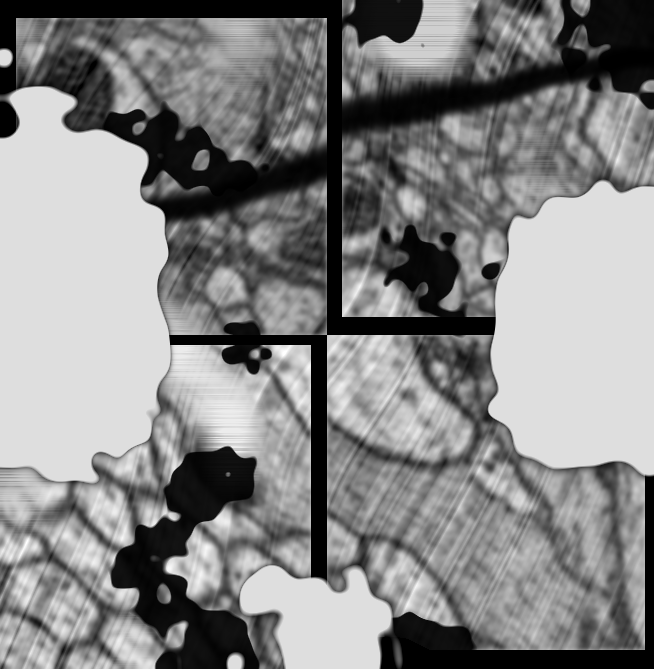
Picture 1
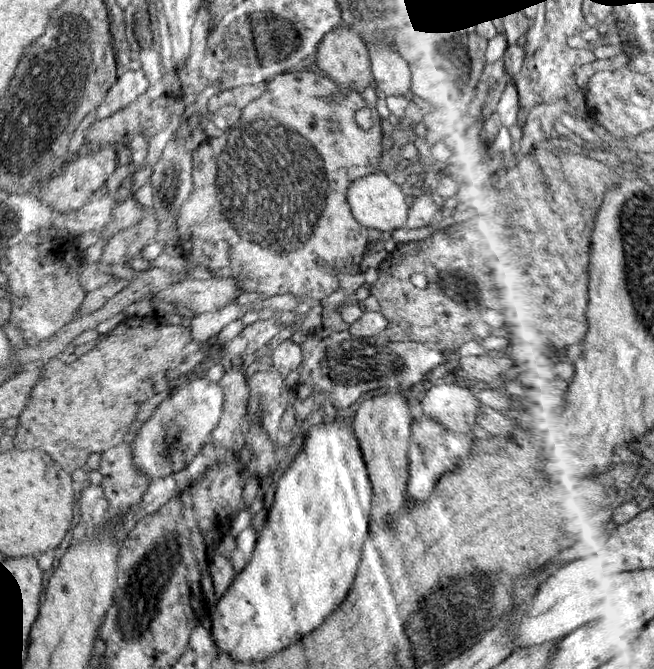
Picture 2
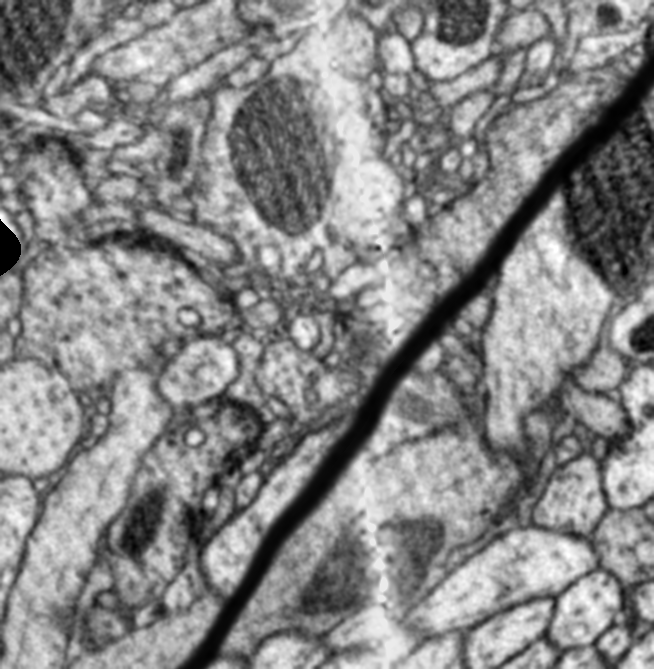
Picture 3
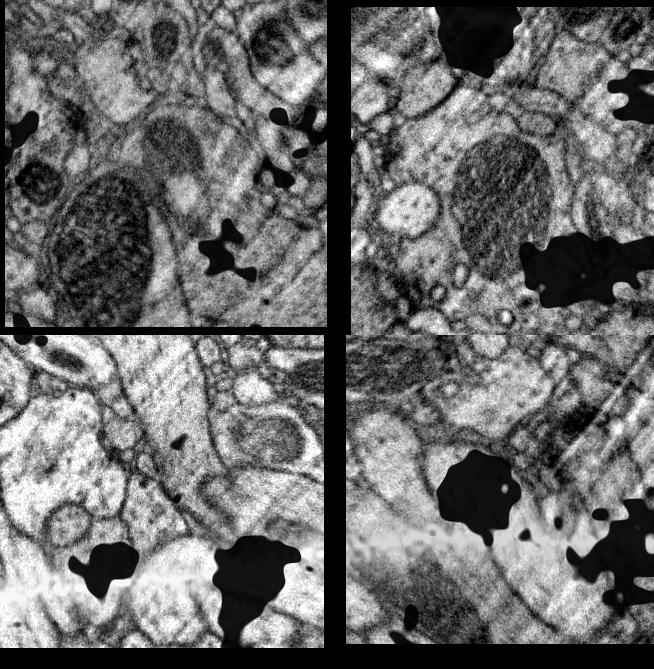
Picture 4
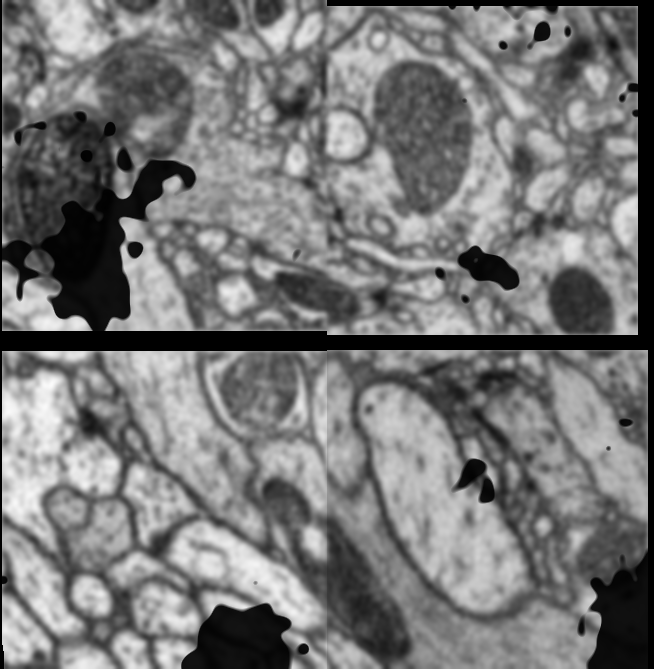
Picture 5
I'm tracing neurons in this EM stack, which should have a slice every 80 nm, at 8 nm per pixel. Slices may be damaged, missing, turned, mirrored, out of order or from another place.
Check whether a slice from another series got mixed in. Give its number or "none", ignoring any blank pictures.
none

